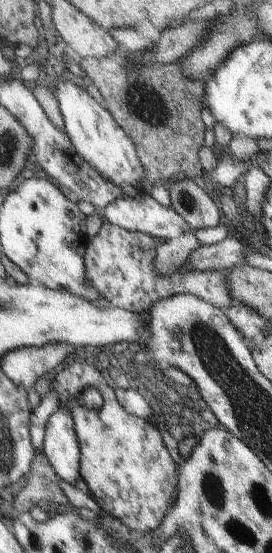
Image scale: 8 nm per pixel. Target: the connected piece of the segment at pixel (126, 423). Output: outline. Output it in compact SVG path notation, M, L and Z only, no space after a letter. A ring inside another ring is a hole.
M80 360L72 365L64 366L56 376L53 386L58 392L60 405L67 408L74 417L75 431L82 447L82 478L91 489L91 495L100 503L101 512L123 521L128 527L138 531L149 531L159 527L171 507L177 483L179 483L178 461L171 455L165 437L159 427L150 419L145 420L128 414L117 399L116 385L99 367ZM89 388L97 388L103 399L100 407L92 408L84 404L82 396Z

